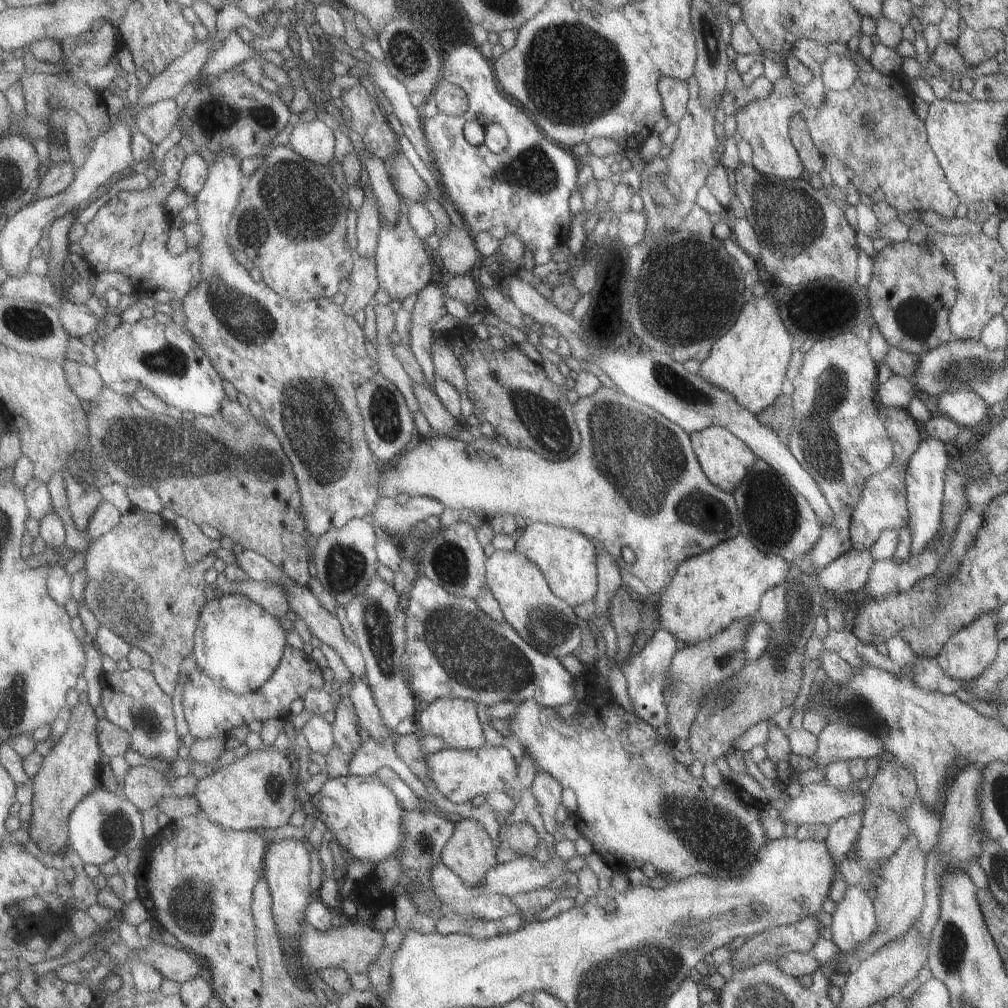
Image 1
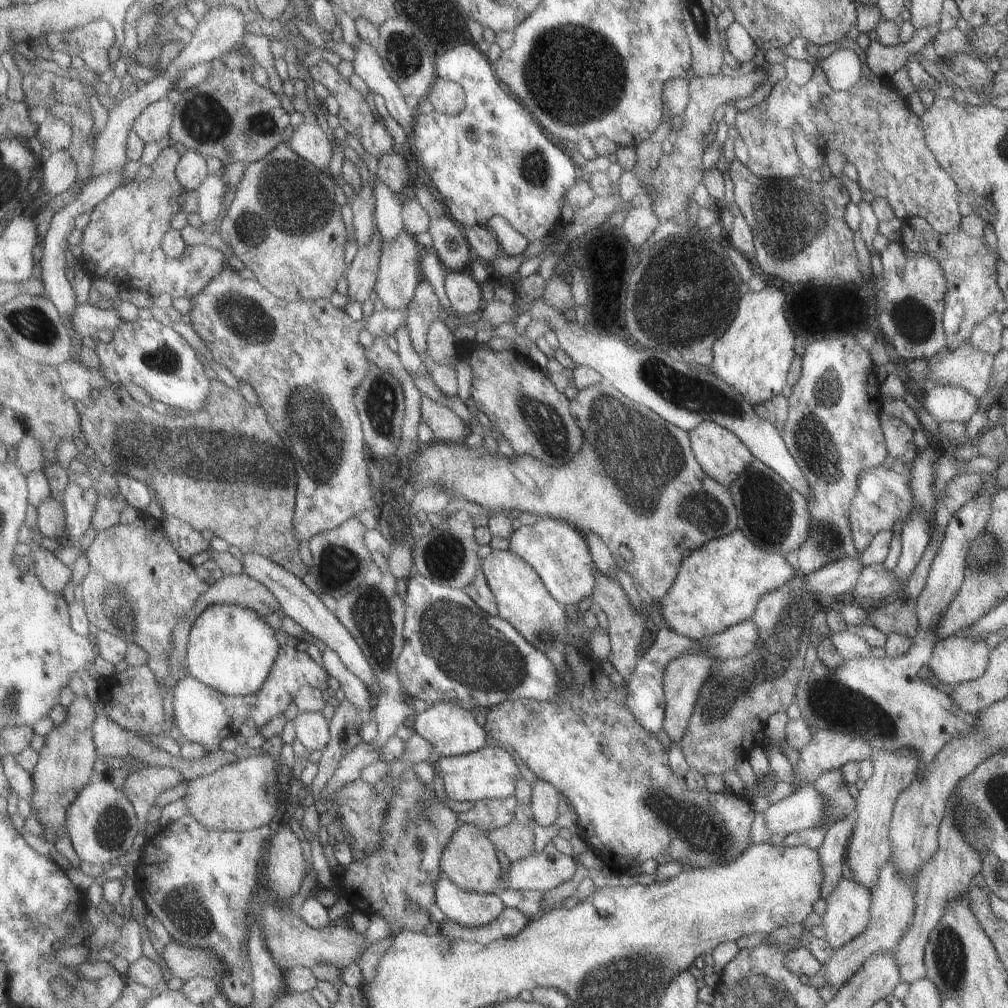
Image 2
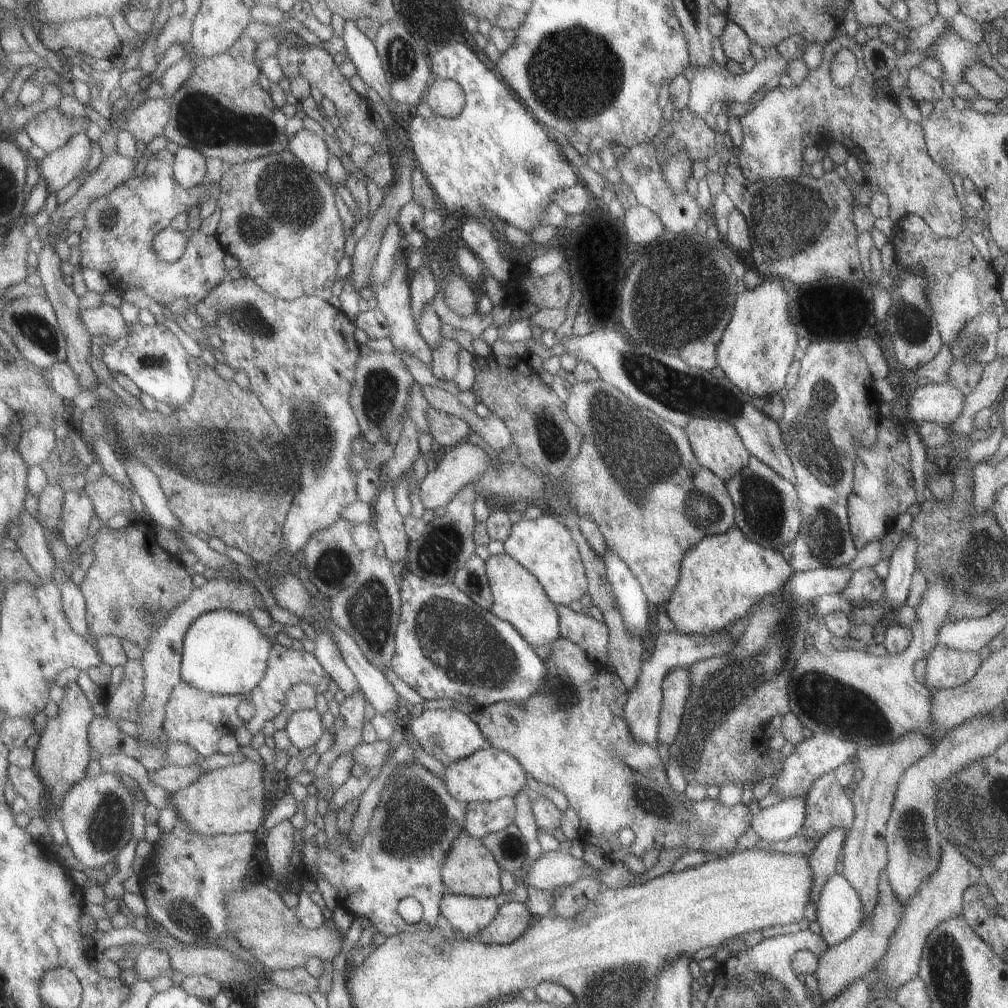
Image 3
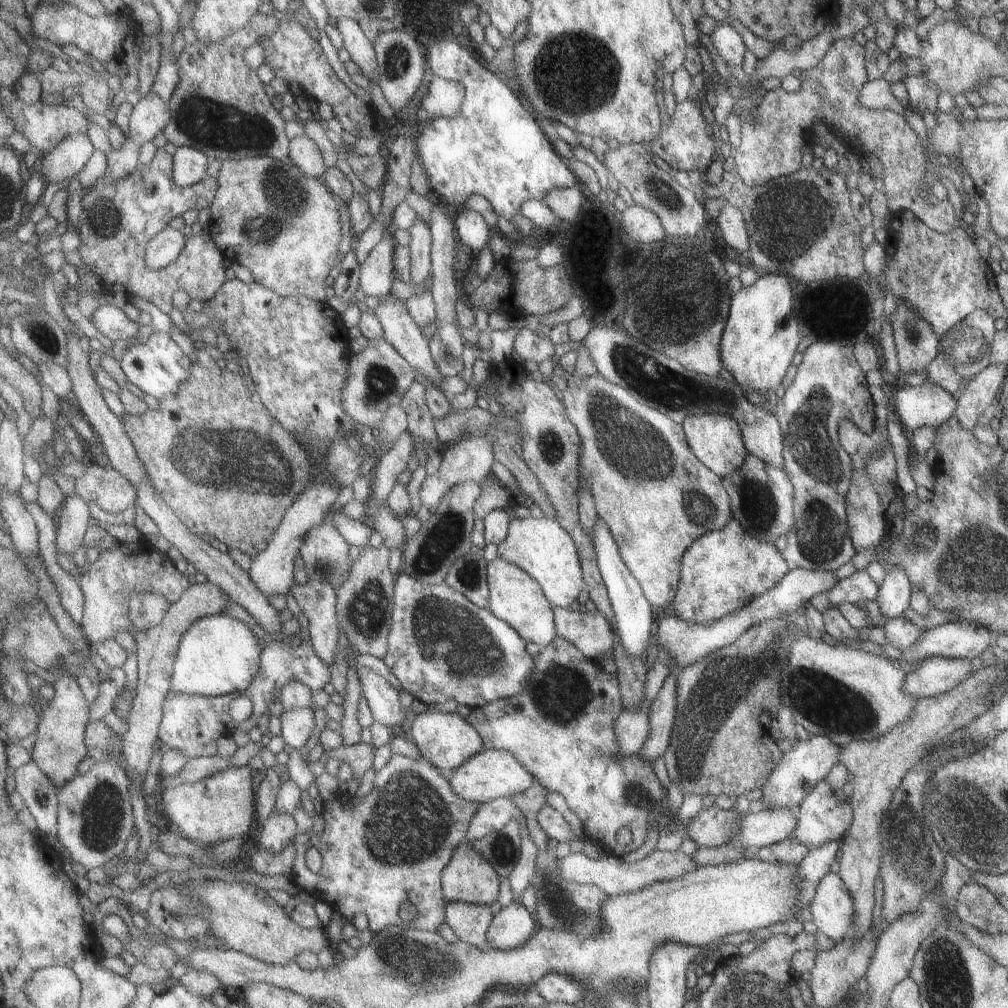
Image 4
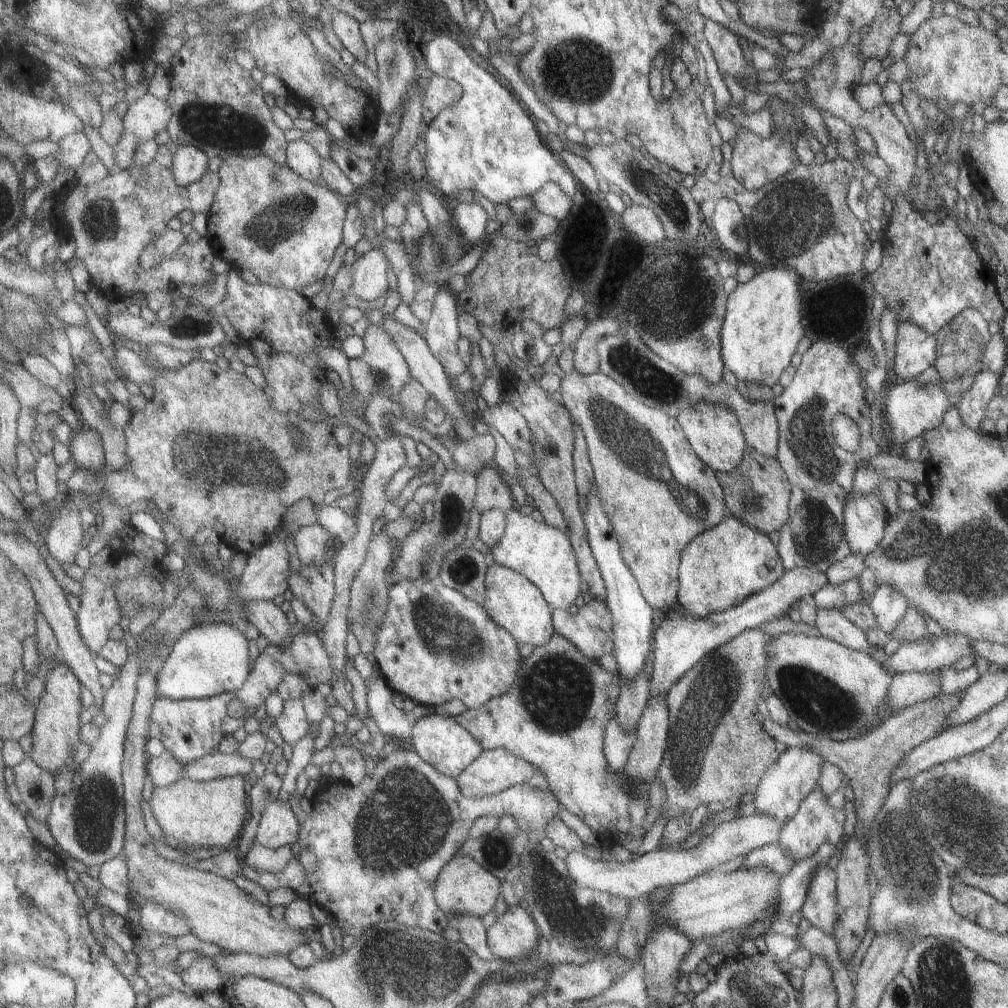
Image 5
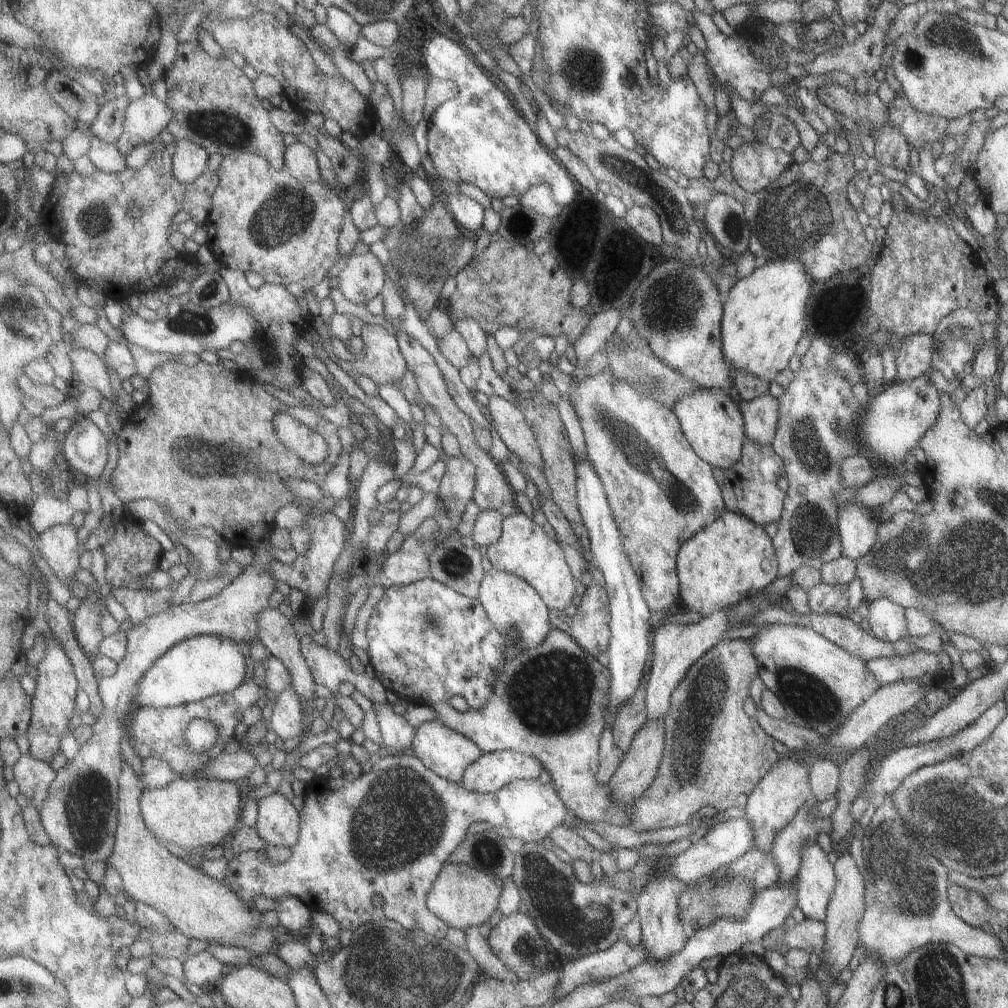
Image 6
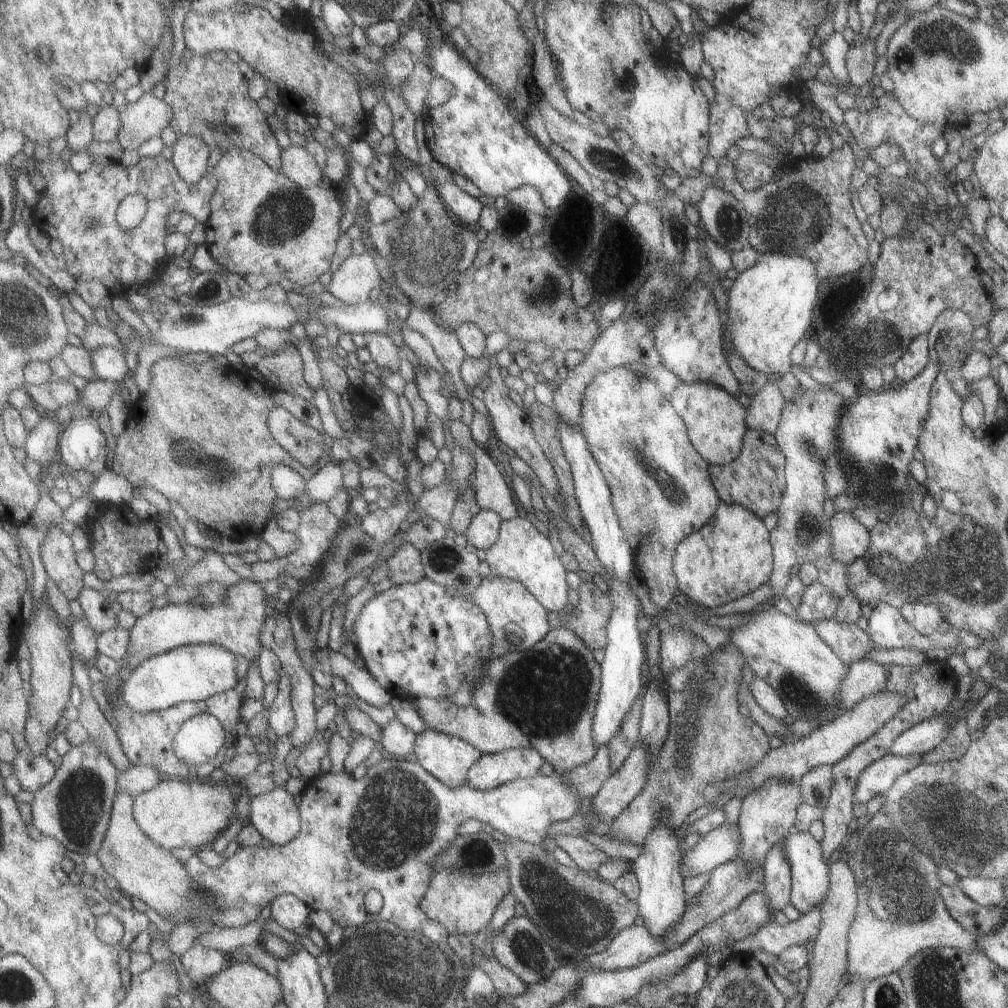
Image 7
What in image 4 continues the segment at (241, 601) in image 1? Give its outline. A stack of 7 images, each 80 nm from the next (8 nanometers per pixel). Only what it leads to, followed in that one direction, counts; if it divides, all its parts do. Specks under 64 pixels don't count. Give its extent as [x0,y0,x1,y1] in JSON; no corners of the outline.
[170,612,266,696]

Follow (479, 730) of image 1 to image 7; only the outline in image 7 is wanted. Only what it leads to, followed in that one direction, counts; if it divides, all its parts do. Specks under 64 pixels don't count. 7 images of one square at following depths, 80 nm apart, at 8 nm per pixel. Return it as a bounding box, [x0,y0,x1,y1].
[412,730,483,788]

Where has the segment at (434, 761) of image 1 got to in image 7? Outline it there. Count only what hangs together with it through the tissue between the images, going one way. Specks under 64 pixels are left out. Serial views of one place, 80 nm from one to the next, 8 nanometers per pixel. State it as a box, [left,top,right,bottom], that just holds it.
[466,748,545,791]

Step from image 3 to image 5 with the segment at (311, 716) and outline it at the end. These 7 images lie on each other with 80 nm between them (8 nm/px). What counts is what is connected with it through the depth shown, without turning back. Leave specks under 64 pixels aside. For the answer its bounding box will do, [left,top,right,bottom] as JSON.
[275,699,311,746]

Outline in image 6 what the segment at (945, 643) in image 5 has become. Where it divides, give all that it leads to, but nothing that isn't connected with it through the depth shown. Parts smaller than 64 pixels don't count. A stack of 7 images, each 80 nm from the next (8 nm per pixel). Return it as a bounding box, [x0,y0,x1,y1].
[864,648,951,686]

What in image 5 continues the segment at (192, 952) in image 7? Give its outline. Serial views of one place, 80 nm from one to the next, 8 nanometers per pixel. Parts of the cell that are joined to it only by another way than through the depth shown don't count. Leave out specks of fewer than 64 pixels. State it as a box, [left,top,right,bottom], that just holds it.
[181,955,226,994]

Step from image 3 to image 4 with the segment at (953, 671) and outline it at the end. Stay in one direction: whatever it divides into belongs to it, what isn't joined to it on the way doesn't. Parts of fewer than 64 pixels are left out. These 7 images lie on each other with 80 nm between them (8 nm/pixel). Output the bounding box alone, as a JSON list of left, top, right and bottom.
[902,657,971,700]

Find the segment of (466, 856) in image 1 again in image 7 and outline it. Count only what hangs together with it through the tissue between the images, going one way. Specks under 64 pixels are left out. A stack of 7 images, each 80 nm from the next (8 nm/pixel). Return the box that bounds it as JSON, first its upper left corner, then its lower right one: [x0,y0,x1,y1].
[419,868,511,936]

